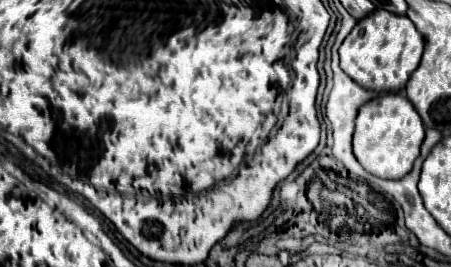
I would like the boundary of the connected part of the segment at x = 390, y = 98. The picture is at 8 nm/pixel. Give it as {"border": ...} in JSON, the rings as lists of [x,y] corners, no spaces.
{"border":[[[384,94],[366,102],[358,110],[356,132],[354,132],[354,156],[364,166],[366,172],[378,178],[404,178],[414,160],[420,154],[424,142],[424,124],[406,96]]]}

